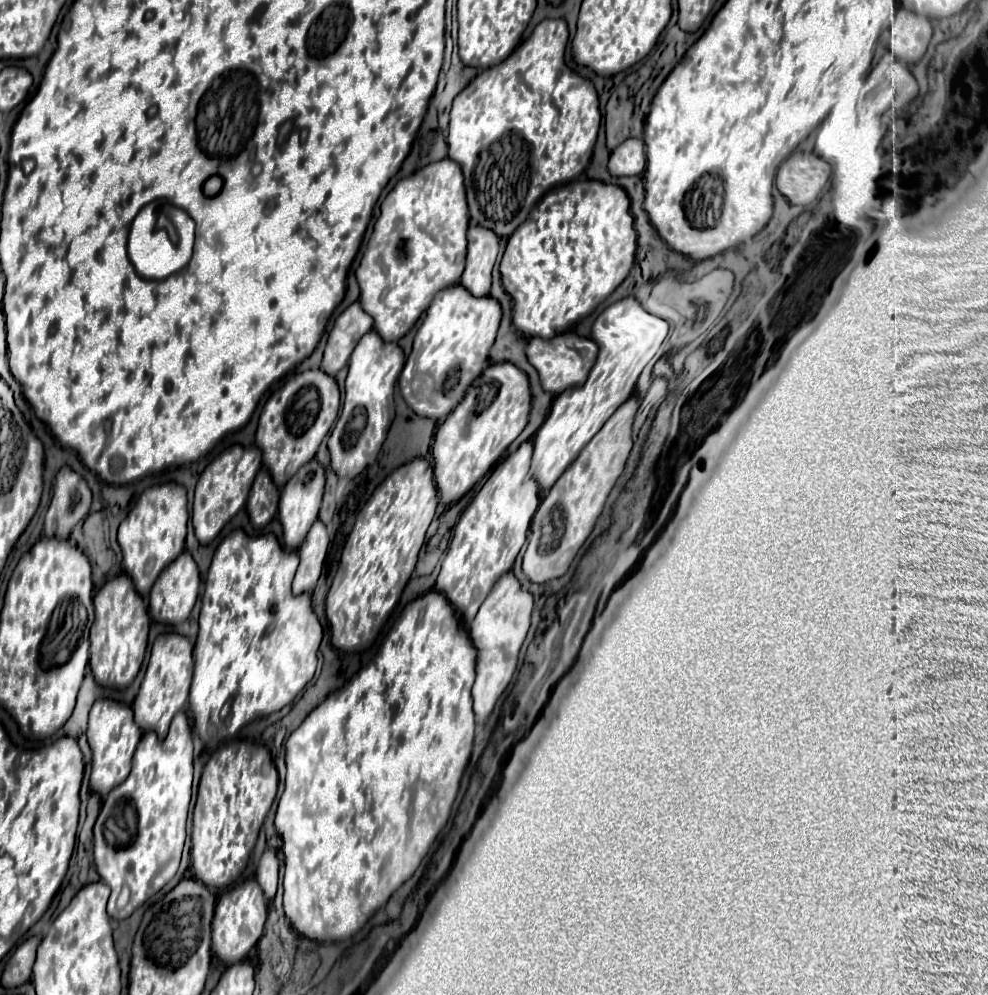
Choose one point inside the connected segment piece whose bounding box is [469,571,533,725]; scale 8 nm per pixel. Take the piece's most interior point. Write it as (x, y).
(498, 632)

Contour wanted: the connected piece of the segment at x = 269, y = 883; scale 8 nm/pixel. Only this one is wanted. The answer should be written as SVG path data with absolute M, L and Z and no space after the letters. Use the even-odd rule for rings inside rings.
M267 849L261 857L259 867L257 867L257 883L261 885L261 889L269 901L277 893L277 883L279 883L277 873L279 873L279 859L271 849Z

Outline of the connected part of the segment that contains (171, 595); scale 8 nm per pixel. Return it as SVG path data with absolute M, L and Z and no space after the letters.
M183 551L183 555L179 555L179 559L175 559L175 563L171 563L163 575L159 575L155 587L151 589L151 617L165 625L183 623L199 597L199 585L199 569L193 557Z

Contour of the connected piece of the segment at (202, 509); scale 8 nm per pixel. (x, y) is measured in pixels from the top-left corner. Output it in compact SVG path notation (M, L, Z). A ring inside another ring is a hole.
M241 445L229 447L213 463L205 467L205 471L197 481L195 501L193 501L193 527L195 527L195 537L199 539L201 545L209 545L225 527L225 523L245 505L251 483L259 469L261 469L259 449L241 447Z

